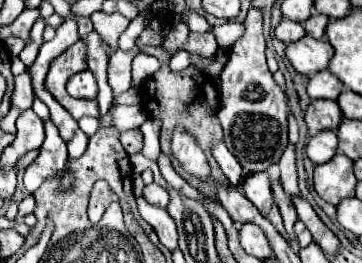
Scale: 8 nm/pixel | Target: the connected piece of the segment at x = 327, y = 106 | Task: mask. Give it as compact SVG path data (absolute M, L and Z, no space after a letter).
M313 100L305 110L305 122L309 134L317 134L321 130L335 130L341 118L343 114L335 100Z

